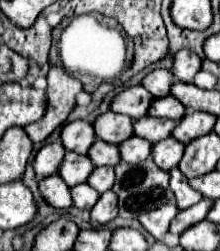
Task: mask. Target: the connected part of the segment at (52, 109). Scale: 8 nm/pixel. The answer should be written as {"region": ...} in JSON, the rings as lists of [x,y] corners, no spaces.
{"region":[[[51,67],[47,75],[47,113],[43,121],[35,121],[25,127],[25,133],[31,137],[33,143],[45,141],[57,127],[61,127],[69,113],[75,107],[75,97],[83,91],[83,85],[73,75],[67,75],[61,67]]]}

